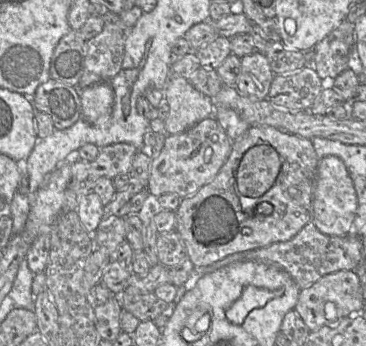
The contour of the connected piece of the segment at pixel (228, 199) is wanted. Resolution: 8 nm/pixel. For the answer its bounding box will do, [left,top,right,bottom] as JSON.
[175,126,319,267]

